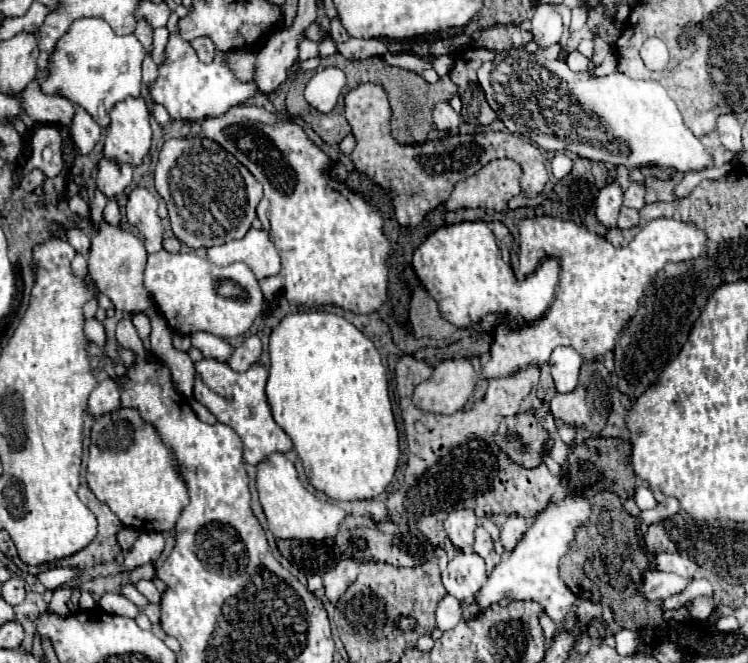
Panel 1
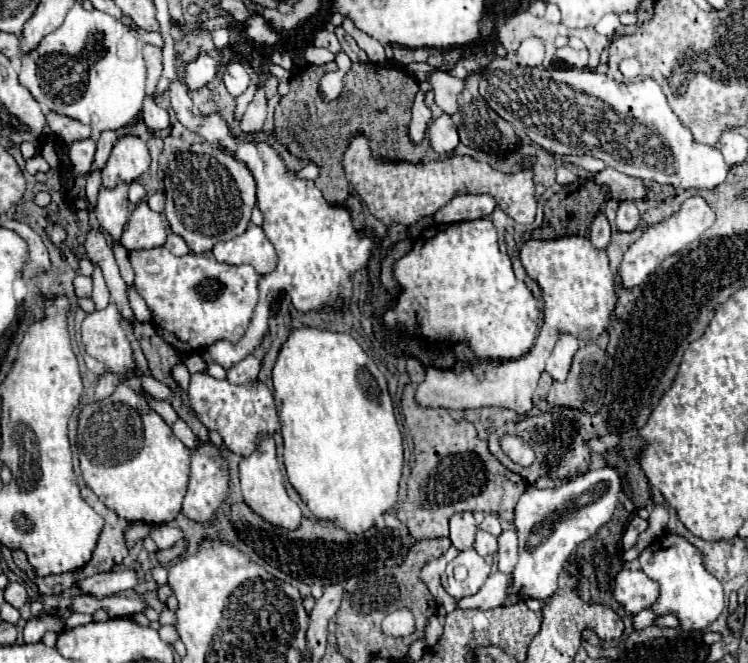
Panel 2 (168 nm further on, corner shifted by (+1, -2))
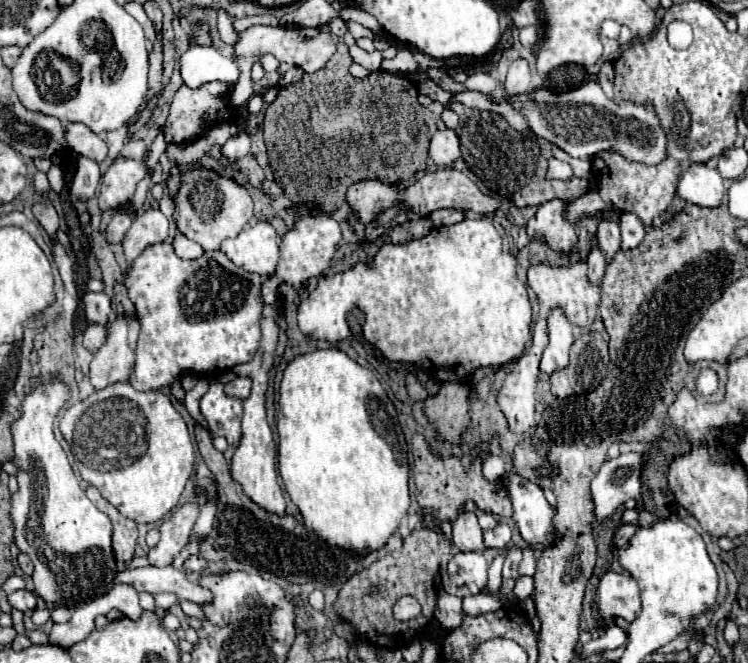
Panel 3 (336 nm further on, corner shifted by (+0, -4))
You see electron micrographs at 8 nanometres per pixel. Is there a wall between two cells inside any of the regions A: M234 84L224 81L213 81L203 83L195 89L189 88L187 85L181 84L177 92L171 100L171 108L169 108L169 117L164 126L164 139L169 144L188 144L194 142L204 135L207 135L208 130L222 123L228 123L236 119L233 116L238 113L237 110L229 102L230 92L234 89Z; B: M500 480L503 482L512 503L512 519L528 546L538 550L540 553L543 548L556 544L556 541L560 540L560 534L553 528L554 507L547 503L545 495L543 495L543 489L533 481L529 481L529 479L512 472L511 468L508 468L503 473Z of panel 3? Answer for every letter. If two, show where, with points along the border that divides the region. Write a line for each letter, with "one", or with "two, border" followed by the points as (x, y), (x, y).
A: one
B: one

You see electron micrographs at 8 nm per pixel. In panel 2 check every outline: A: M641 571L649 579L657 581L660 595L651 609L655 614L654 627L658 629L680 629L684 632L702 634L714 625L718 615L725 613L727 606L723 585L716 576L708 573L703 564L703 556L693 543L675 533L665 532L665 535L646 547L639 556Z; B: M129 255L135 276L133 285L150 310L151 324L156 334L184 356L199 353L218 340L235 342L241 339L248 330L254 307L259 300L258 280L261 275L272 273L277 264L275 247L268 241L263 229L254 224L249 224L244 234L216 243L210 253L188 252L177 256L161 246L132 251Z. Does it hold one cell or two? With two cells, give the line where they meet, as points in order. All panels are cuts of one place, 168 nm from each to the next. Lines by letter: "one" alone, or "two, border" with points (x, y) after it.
A: two, border (655, 618), (660, 614), (671, 612), (679, 621), (679, 628)
B: two, border (210, 252), (220, 262), (230, 264), (247, 263), (260, 275)

